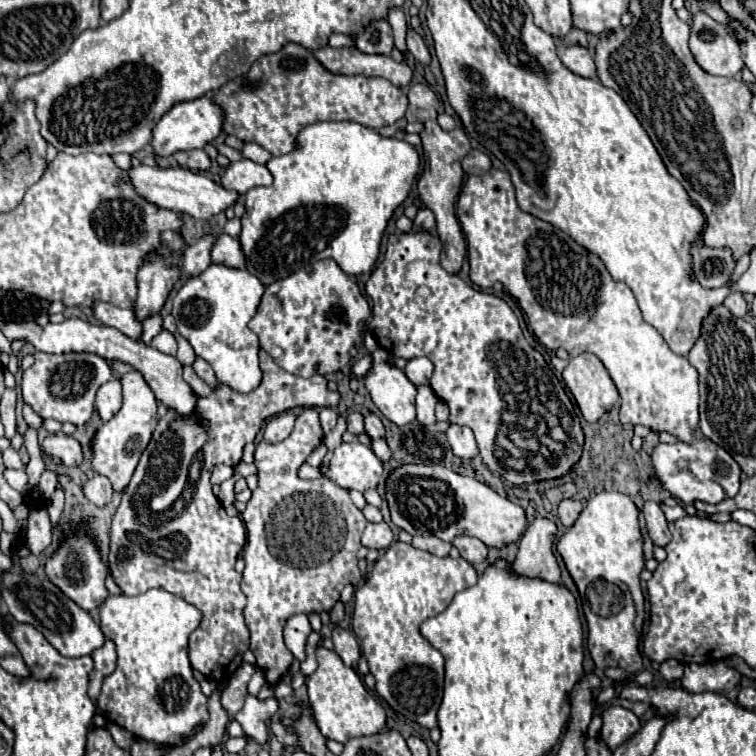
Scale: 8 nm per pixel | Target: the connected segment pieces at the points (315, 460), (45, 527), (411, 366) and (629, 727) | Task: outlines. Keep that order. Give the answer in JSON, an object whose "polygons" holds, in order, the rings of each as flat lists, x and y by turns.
{"polygons":[[[321,442,311,454,309,454,309,458,305,460,309,466,319,466,321,462,323,462,323,458,325,458,325,454,327,454,327,446,325,446,325,442]],[[45,506,31,510,29,526,27,526,27,542,35,556,41,556,41,552,47,546,51,546,51,522]],[[413,358,405,366,405,374,415,386,429,384,429,380,433,376,433,364,427,358]],[[609,706,603,712,603,728,599,736,609,746,609,750,615,750,629,736,633,736,639,728,641,728,639,718,631,710,623,706]]]}

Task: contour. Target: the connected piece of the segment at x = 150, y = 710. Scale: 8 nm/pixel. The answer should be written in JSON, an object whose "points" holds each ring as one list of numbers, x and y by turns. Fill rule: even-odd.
{"points":[[147,590,139,596,109,596,101,606,101,630,115,642,117,666,107,680,103,680,99,708,115,724,131,732,135,738,151,740,157,744,183,744,187,734,201,722,207,722,207,696,201,692,199,682,193,678,193,668,187,658,187,640,201,624,201,612,187,604,183,598,165,590]]}

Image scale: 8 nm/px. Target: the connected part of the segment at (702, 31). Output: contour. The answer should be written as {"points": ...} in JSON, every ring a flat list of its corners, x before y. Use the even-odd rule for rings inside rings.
{"points":[[705,12,693,16,689,48,699,66,709,74,733,78,743,68,739,44,729,36,725,26]]}

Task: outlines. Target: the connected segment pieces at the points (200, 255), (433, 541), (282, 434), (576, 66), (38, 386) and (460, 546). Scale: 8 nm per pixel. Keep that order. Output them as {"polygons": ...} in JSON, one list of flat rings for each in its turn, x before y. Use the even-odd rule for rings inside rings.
{"polygons":[[[205,236,197,244,193,244,185,250,185,254,183,254,183,274,185,274,185,278,193,278,193,276,201,274,211,264,209,250,211,250,213,242,215,242,213,236]],[[415,536,413,546,419,548,419,550,425,550,425,552,431,552,431,554,435,554,439,558,447,556,449,550,451,550,451,548,447,548,447,542,439,540,437,536]],[[289,412,277,414,271,418,271,422,265,426,265,434,263,434,263,442,267,444,277,444,281,440,285,440,295,424,295,416]],[[573,44,567,46,561,52,561,62,575,74,585,76,585,78,597,78,597,66,595,66,595,58,593,54,583,48,581,44]],[[35,352,35,364,23,372,21,390,25,404,29,404,43,420,55,418,59,422,73,422,81,426,95,410,97,388,113,378,115,376,109,362,91,352,69,352,61,356]],[[457,536,453,540,453,546,461,552,461,558,465,558,471,564,479,564,487,560,487,546,473,536]]]}

